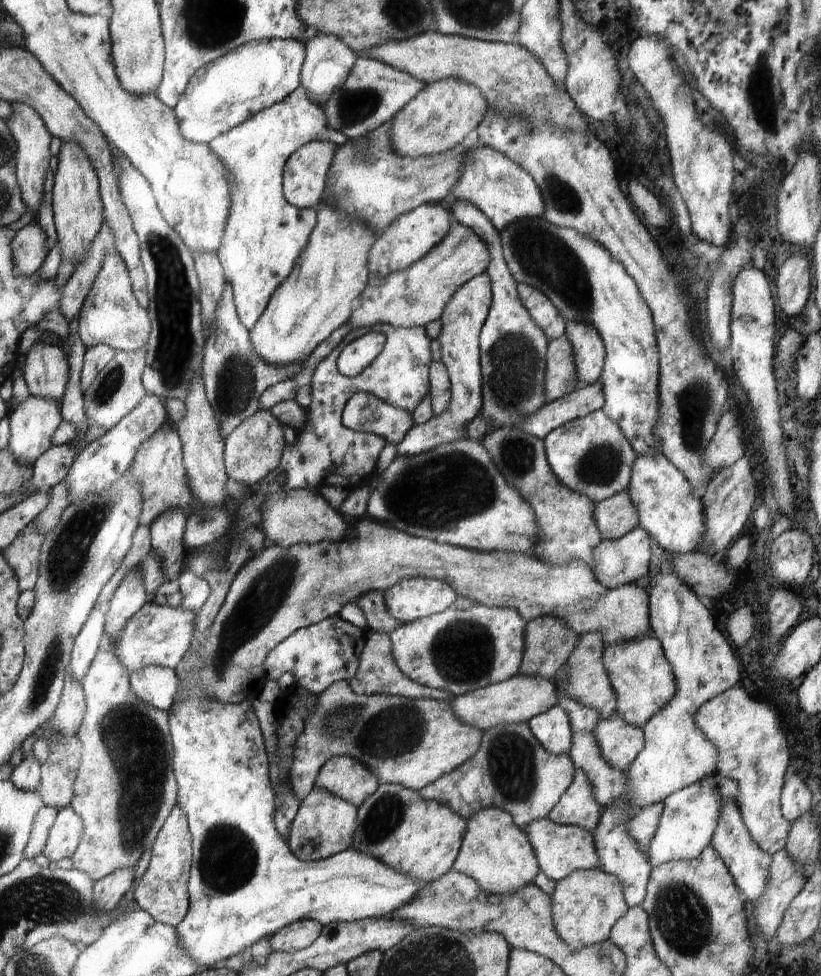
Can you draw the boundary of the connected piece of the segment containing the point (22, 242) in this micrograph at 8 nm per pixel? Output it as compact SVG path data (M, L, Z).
M38 220L23 228L16 235L14 254L16 254L16 272L20 276L32 276L44 266L49 257L48 238Z

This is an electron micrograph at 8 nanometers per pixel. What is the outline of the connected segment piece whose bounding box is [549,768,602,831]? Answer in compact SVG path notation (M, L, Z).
M576 768L575 780L551 810L549 819L560 825L576 825L593 831L602 816L600 803L596 802L594 788L584 770Z

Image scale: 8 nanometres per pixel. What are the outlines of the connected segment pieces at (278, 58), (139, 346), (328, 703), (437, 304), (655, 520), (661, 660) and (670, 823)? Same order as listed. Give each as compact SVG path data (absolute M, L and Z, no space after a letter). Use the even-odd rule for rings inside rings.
M296 39L252 40L199 70L175 108L184 138L210 144L235 126L283 101L302 84L306 54L304 42Z
M119 252L108 254L106 257L103 269L99 272L94 288L83 306L79 322L78 332L89 348L110 345L117 351L148 351L153 332L152 317L149 309L136 296L131 270L128 270L127 262L124 262Z
M346 681L335 682L334 685L330 686L327 690L324 690L324 693L319 694L316 698L316 704L314 704L314 708L312 708L310 714L312 714L312 726L308 726L308 734L304 734L304 738L300 738L300 750L296 750L296 744L294 744L292 766L290 766L290 772L288 772L288 774L290 774L290 790L292 790L294 796L301 801L303 801L304 798L306 798L306 795L315 788L315 780L318 778L318 774L320 774L320 768L322 768L322 766L332 757L348 756L360 760L364 766L368 766L368 768L378 776L380 783L386 784L386 782L392 782L394 784L400 784L400 786L404 786L404 788L419 791L426 785L438 781L443 775L458 769L464 762L470 761L472 756L480 750L480 745L483 740L483 732L481 730L478 730L478 728L474 726L468 726L468 724L464 724L464 722L460 722L460 720L456 718L456 714L454 713L454 710L452 710L452 704L450 701L446 701L446 698L416 698L416 700L414 700L392 695L356 694L356 692L352 690L350 683Z
M458 221L452 222L452 230L448 230L448 236L443 242L408 270L386 276L380 286L372 286L369 282L360 295L362 304L352 313L350 324L354 328L362 328L380 322L414 328L436 322L440 320L445 304L454 296L454 292L468 280L484 273L490 264L491 251L488 250L488 244L471 228L458 224Z
M663 454L636 455L635 465L632 466L631 484L625 490L635 503L636 510L640 514L639 526L647 530L652 542L656 542L660 548L674 554L698 553L700 540L704 538L706 526L704 526L704 504L700 498L693 496L693 488L689 479Z
M652 632L640 640L630 640L614 646L606 645L604 668L619 700L616 713L632 726L644 726L676 696L675 672L663 652L662 643Z
M717 778L698 781L677 790L663 801L664 810L660 814L659 828L648 846L648 858L651 868L664 865L672 860L694 860L703 854L711 844L712 837L720 822L720 810L723 809L722 796L717 787Z

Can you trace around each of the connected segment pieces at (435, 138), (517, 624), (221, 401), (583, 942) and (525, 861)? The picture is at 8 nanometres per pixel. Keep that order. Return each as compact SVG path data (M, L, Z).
M446 78L428 83L412 101L392 118L392 146L400 156L434 156L452 150L484 122L490 104L478 86L460 78Z
M476 605L468 610L452 606L444 612L404 623L388 636L396 663L412 682L455 697L518 675L526 632L527 623L516 609Z
M226 286L224 298L216 312L216 322L212 324L207 336L207 348L203 366L206 379L207 395L215 407L216 416L220 418L224 432L232 434L232 430L243 424L247 418L256 414L259 409L260 395L278 382L296 378L302 372L303 362L290 362L284 366L270 366L262 362L252 348L250 334L239 317L235 306L234 287Z
M600 868L577 870L564 880L558 880L551 898L556 931L574 952L607 941L615 923L630 908L623 893L623 883Z
M480 808L467 819L467 834L456 857L453 869L475 878L492 894L514 894L522 886L533 884L541 868L528 836L515 823L512 814L499 808Z

